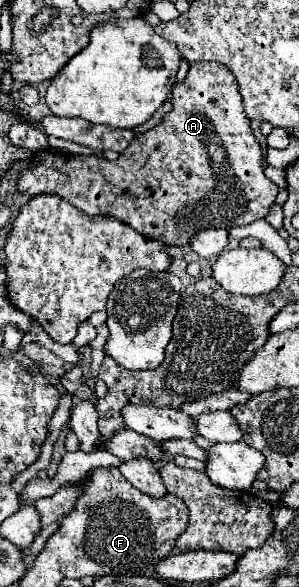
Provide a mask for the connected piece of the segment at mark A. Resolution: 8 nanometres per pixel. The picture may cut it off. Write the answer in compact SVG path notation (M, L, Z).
M218 61L192 63L186 79L172 89L172 111L164 115L158 127L134 137L116 161L106 161L98 155L66 155L54 147L46 147L30 157L28 167L18 175L16 189L24 199L58 195L84 215L116 217L146 239L162 241L168 247L184 247L204 229L230 229L262 219L278 193L278 185L264 175L262 149L252 135L250 119L244 113L236 77Z

